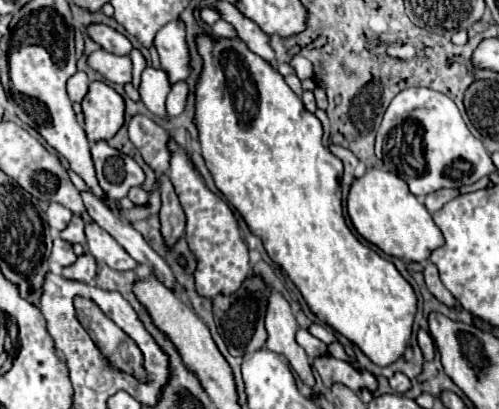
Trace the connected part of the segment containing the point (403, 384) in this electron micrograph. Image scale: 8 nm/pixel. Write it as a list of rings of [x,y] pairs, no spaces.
[[[394,373],[394,377],[390,379],[390,387],[396,393],[406,393],[412,387],[412,383],[410,383],[410,379],[404,373]]]

